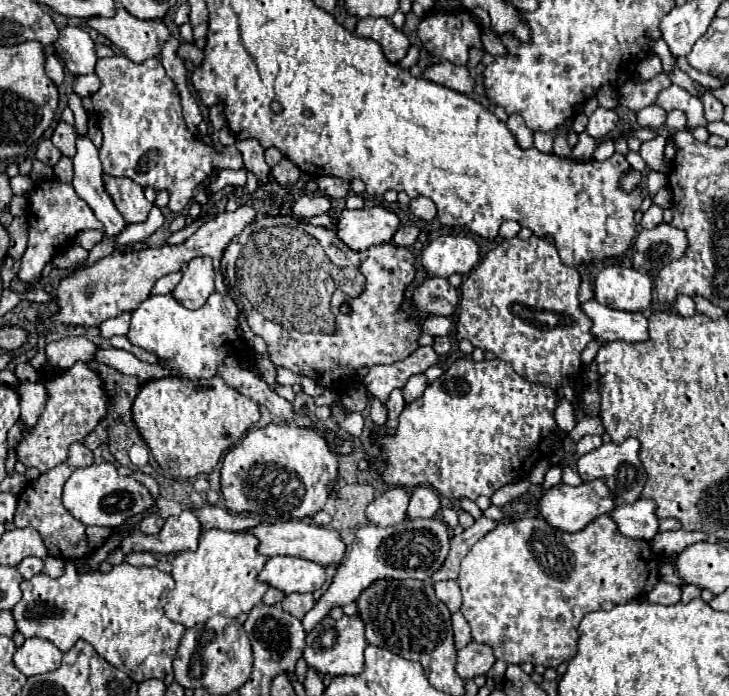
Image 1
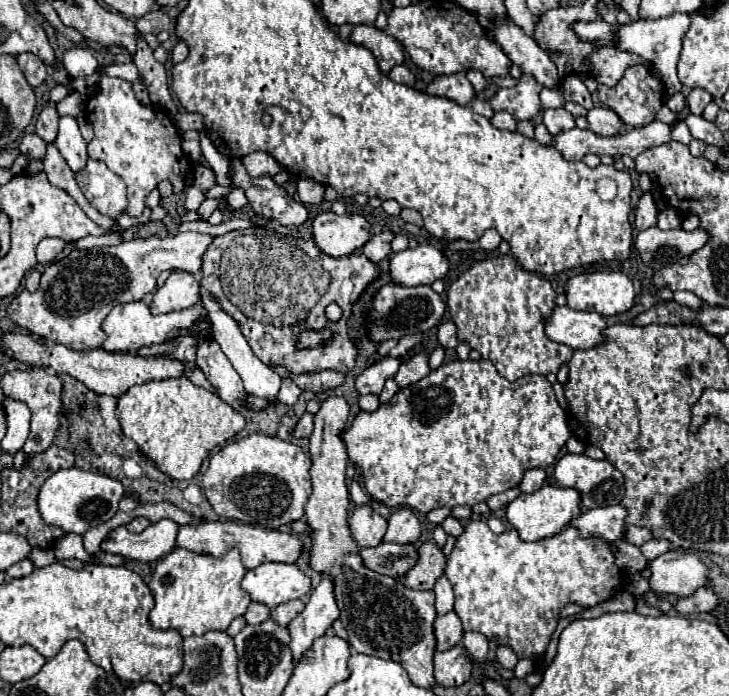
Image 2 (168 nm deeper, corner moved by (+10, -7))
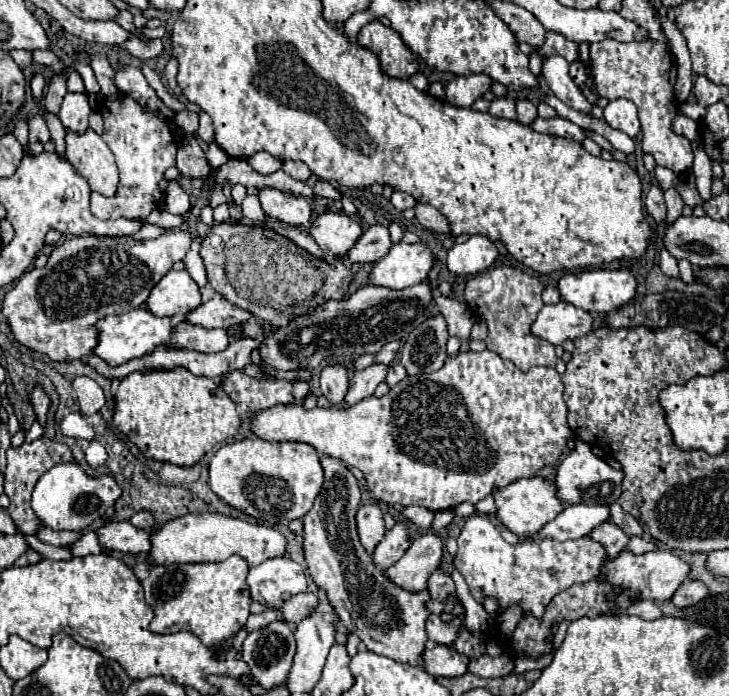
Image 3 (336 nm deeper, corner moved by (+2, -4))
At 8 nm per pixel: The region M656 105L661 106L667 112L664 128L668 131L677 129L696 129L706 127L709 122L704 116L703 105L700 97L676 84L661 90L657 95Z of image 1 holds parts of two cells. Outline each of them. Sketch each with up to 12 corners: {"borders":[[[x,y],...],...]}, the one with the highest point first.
{"borders":[[[676,84],[661,90],[655,104],[667,113],[684,111],[687,131],[706,127],[700,97]],[[682,110],[667,113],[664,128],[686,129],[687,117]]]}

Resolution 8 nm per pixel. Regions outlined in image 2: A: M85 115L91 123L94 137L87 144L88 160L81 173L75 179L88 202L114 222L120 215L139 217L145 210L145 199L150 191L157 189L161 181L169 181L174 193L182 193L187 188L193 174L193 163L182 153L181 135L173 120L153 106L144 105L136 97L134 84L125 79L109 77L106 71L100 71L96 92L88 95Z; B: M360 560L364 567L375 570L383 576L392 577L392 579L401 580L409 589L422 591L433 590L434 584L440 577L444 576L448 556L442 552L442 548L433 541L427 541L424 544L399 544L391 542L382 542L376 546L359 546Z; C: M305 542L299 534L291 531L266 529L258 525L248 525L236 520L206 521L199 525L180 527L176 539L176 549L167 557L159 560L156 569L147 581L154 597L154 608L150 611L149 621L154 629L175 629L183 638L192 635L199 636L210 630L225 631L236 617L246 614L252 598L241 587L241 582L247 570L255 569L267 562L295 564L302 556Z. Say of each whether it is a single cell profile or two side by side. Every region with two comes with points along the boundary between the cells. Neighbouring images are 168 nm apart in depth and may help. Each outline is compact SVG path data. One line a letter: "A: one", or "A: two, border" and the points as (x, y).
A: two, border (88, 158), (100, 160), (123, 181), (126, 187), (126, 213)
B: two, border (418, 545), (417, 563), (400, 579)
C: two, border (176, 548), (189, 548), (220, 556), (235, 547), (240, 554), (241, 563), (247, 569)

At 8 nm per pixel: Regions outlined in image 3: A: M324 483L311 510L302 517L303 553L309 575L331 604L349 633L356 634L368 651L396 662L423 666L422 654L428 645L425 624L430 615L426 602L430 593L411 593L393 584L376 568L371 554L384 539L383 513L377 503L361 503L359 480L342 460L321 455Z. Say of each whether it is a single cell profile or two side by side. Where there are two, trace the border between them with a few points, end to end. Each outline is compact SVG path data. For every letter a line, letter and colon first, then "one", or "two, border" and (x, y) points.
A: two, border (361, 503), (355, 511), (354, 519), (358, 540), (370, 555)

